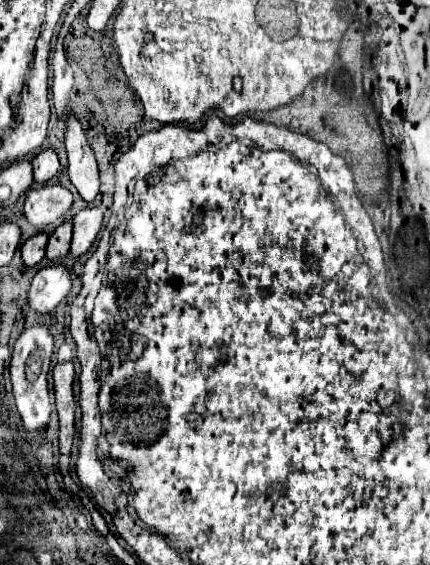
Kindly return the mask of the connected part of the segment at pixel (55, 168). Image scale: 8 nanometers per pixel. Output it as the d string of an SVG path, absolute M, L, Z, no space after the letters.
M51 149L41 151L39 155L35 155L31 163L33 163L35 185L45 185L51 179L55 179L57 173L59 173L59 159L57 159L57 153L51 151Z

